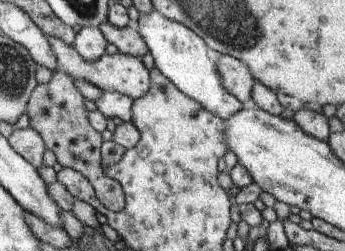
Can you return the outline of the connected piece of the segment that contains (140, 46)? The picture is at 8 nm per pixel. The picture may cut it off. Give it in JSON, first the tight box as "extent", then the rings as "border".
{"extent":[98,21,150,59],"border":[[[105,21],[98,27],[104,33],[108,42],[113,44],[113,46],[117,46],[121,53],[137,56],[137,58],[142,59],[150,51],[147,43],[133,24],[127,27],[117,28]]]}

